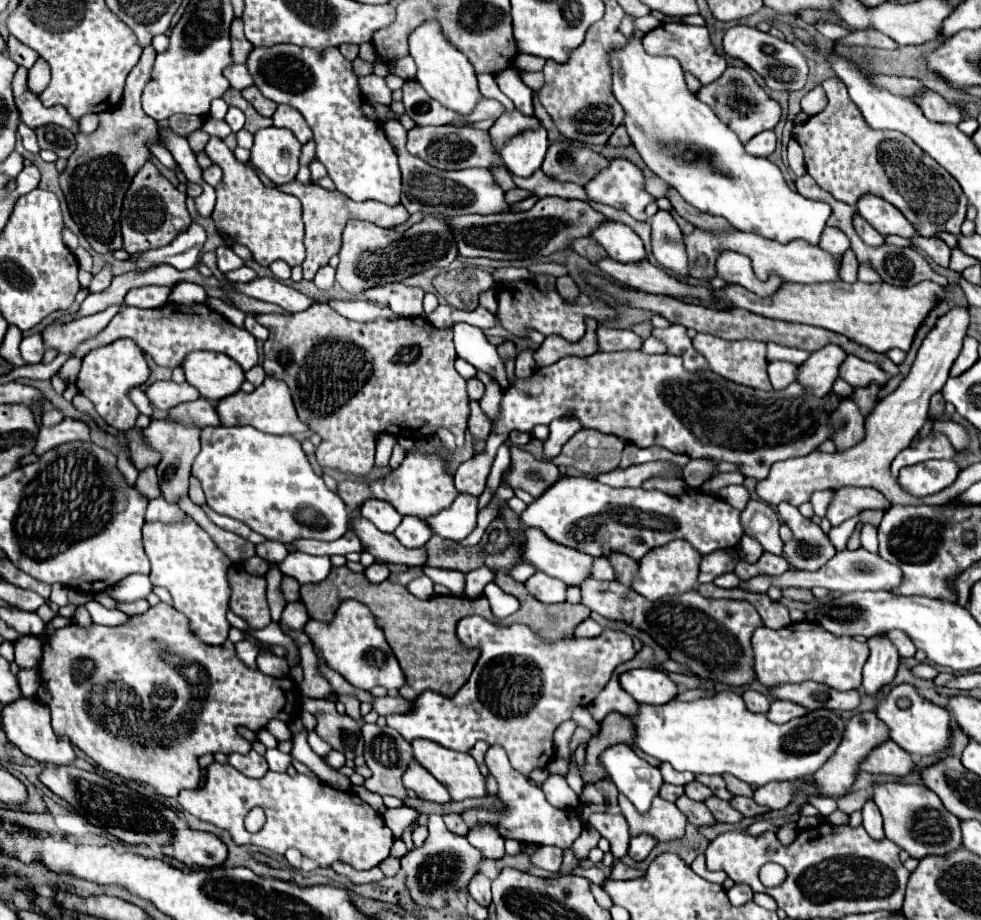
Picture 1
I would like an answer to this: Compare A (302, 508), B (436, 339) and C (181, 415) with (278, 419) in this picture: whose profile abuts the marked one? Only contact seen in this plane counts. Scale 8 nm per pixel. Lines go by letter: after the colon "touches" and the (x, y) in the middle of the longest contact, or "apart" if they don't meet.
A: touches (259, 429)
B: touches (292, 399)
C: touches (217, 414)

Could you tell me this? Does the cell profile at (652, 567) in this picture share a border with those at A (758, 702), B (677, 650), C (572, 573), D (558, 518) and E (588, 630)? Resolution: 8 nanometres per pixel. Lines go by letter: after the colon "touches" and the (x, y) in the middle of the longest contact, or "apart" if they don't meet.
A: apart
B: touches (660, 597)
C: apart
D: touches (672, 541)
E: apart

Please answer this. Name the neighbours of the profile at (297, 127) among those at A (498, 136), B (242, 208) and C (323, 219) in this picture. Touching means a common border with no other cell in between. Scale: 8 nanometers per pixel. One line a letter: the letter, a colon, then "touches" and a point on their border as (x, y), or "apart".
A: apart
B: apart
C: apart

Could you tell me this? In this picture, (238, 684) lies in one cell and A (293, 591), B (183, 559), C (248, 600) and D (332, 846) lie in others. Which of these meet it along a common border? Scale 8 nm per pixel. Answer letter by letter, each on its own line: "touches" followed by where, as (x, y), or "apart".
A: apart
B: touches (192, 631)
C: apart
D: touches (187, 789)

